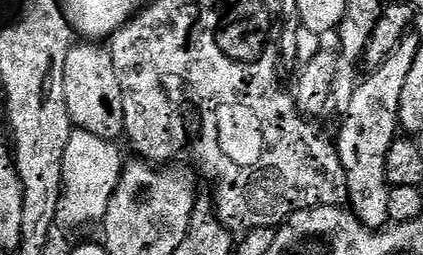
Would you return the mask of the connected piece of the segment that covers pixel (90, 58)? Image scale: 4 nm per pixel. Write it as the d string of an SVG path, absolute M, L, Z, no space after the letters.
M85 40L71 47L67 64L63 64L63 96L67 96L67 112L76 129L111 143L124 135L123 92L119 88L119 76L115 76L115 64L104 45Z

